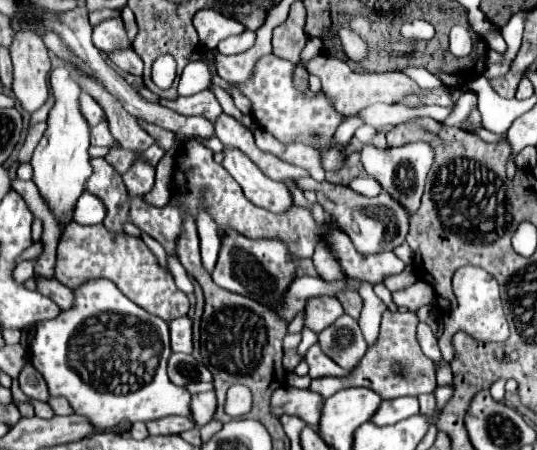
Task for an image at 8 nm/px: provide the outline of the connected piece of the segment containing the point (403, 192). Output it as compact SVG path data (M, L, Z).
M415 141L405 143L403 147L389 147L389 149L377 149L375 145L365 145L361 149L361 163L365 171L381 183L383 191L389 193L393 199L401 201L409 209L409 213L415 213L419 209L425 179L433 167L433 147L429 143Z

